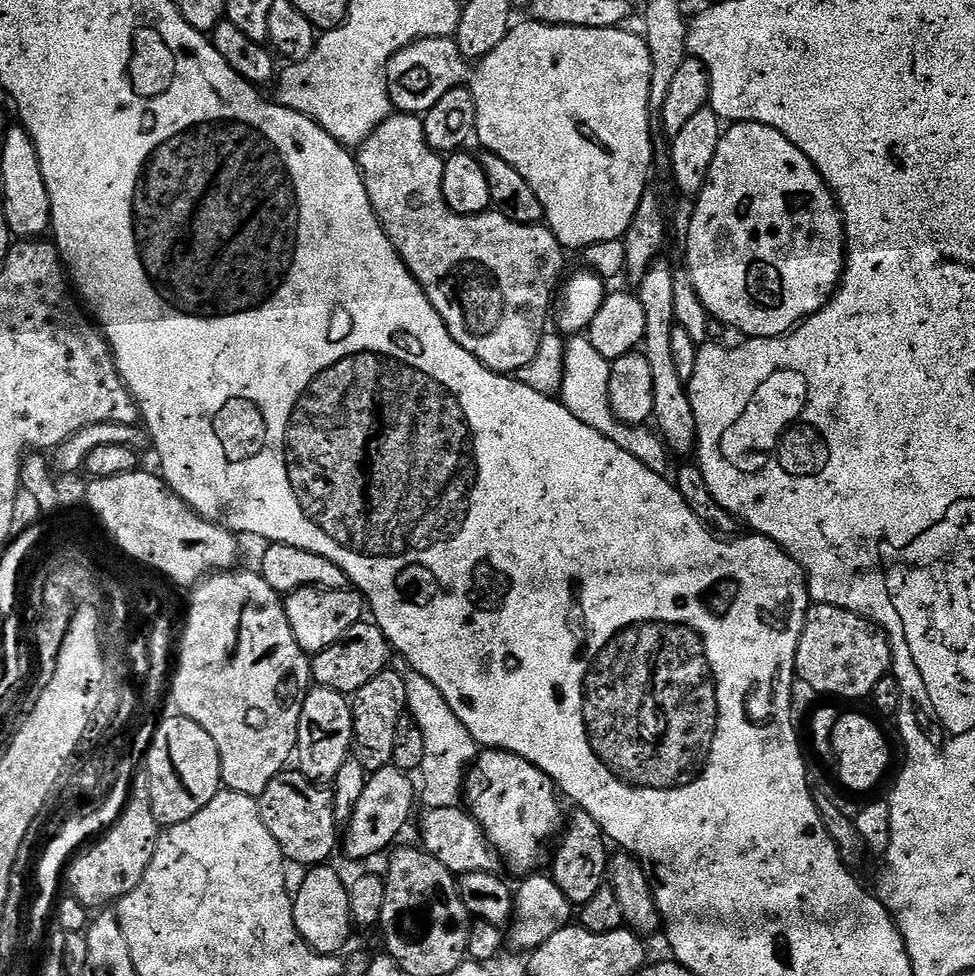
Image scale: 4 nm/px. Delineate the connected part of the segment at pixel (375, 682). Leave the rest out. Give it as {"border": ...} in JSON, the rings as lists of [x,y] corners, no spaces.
{"border":[[[395,667],[385,668],[382,674],[370,678],[362,690],[358,690],[351,697],[352,717],[354,718],[354,758],[362,762],[362,766],[369,772],[377,772],[391,765],[394,758],[394,738],[400,721],[408,710],[406,698],[406,682],[403,675],[394,670]]]}

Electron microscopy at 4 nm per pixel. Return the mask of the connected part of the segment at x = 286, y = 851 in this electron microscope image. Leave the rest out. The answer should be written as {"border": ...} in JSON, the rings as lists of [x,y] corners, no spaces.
{"border":[[[299,770],[280,772],[266,786],[258,798],[262,822],[274,834],[274,842],[282,850],[285,861],[303,866],[324,866],[329,863],[332,851],[338,848],[338,825],[334,818],[334,802],[327,787],[311,784]]]}

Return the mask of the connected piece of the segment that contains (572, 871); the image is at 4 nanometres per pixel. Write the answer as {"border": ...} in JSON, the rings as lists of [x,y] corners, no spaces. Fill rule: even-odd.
{"border":[[[576,810],[573,816],[567,817],[562,831],[559,833],[560,845],[556,853],[551,853],[552,872],[550,871],[551,883],[558,890],[562,890],[564,899],[573,906],[583,906],[590,902],[600,887],[606,884],[606,877],[609,875],[608,862],[610,851],[608,844],[604,841],[605,829],[590,814]]]}

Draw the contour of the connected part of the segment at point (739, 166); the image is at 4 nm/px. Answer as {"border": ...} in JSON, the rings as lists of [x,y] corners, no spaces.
{"border":[[[733,123],[732,128],[723,133],[718,142],[718,154],[714,154],[714,162],[710,166],[710,174],[702,186],[700,195],[695,197],[696,209],[692,212],[692,221],[688,224],[688,265],[686,271],[692,280],[694,290],[706,306],[709,316],[713,321],[729,324],[737,328],[744,338],[771,338],[783,336],[804,323],[815,312],[821,312],[828,301],[836,295],[836,289],[840,287],[840,281],[844,275],[846,263],[846,241],[844,238],[844,219],[840,213],[840,207],[836,204],[836,197],[828,188],[828,183],[821,178],[818,170],[778,130],[774,130],[765,124],[738,124]]]}

